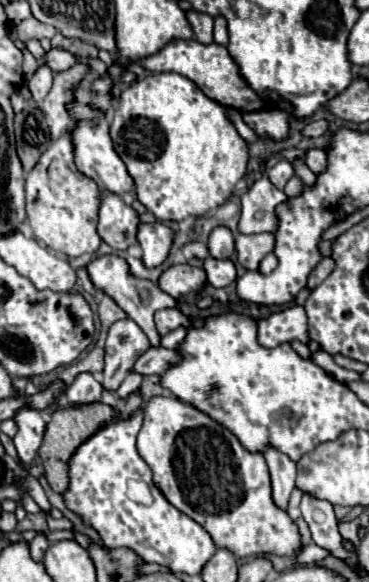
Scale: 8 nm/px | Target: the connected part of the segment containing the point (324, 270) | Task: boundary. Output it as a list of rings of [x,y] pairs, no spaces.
[[[322,258],[322,260],[318,262],[318,266],[312,270],[312,276],[308,276],[306,288],[308,288],[308,290],[314,290],[314,288],[330,274],[332,268],[334,268],[334,262],[330,262],[330,258]]]

